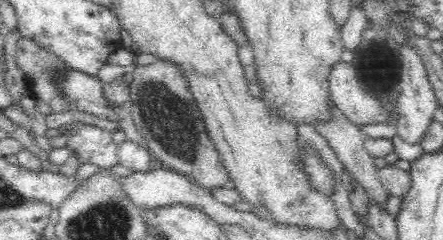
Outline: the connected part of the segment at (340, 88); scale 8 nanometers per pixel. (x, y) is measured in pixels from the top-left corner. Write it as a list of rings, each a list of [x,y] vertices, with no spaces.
[[[340,61],[332,69],[329,81],[333,105],[344,114],[348,124],[359,128],[391,120],[391,114],[382,107],[382,103],[360,88],[358,75],[351,63]]]

